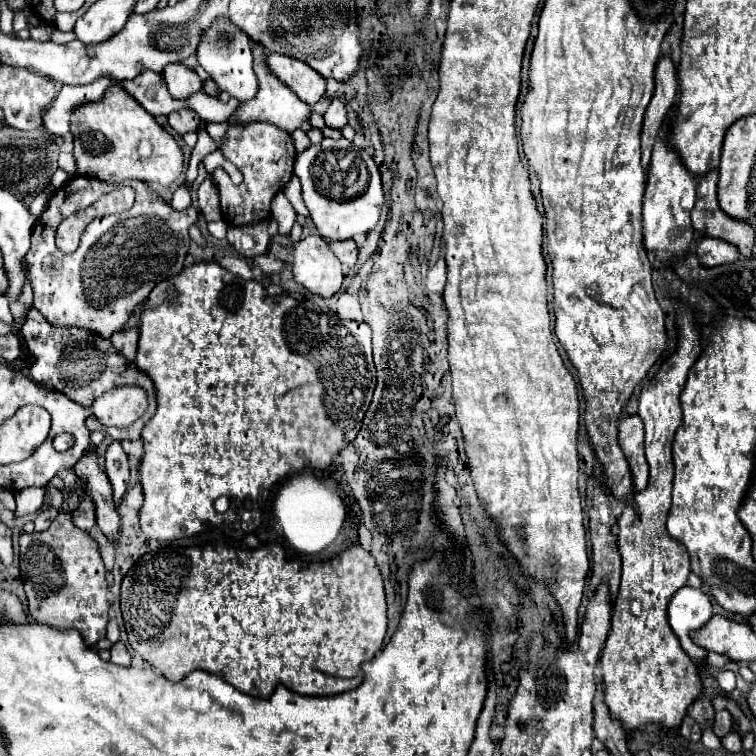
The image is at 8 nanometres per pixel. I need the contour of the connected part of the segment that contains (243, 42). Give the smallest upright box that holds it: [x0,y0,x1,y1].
[196,34,258,102]

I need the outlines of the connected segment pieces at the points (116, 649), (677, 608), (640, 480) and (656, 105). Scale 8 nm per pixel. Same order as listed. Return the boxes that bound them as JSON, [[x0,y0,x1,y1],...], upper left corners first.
[[110,640,130,666],[668,586,712,660],[618,414,648,490],[642,56,678,172]]

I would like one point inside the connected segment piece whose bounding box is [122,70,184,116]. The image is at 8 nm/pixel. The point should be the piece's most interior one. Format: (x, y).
(149, 89)

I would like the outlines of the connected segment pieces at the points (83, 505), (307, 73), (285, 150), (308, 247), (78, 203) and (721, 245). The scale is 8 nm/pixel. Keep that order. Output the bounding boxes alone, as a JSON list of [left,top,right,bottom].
[[74,496,96,530],[268,54,326,106],[212,122,296,226],[292,236,344,298],[26,176,200,338],[696,238,740,266]]

